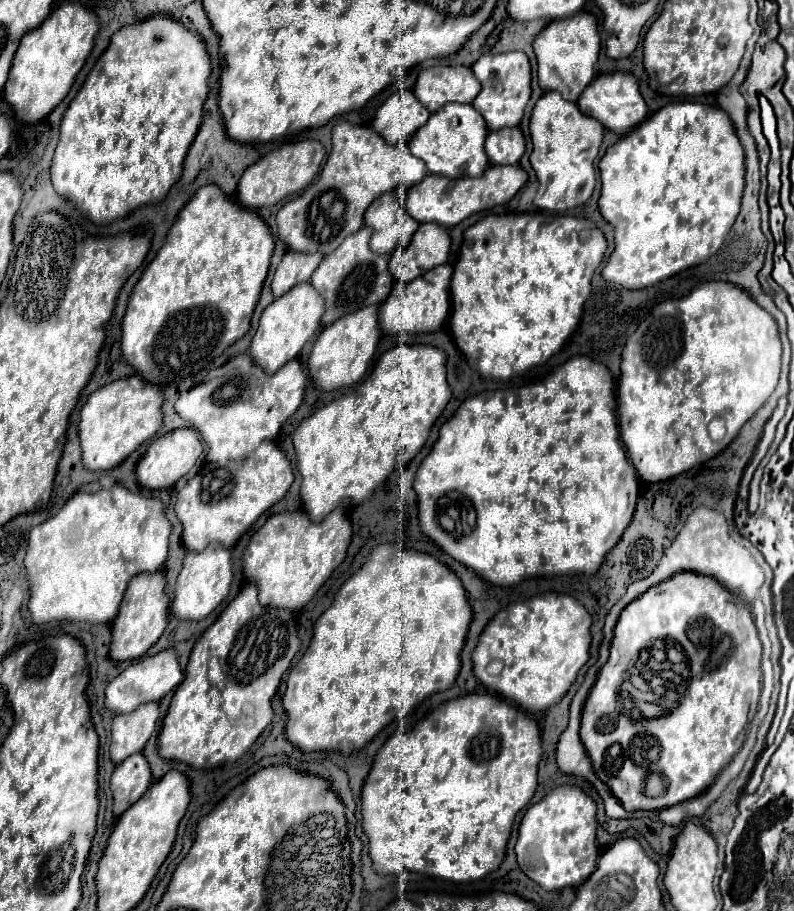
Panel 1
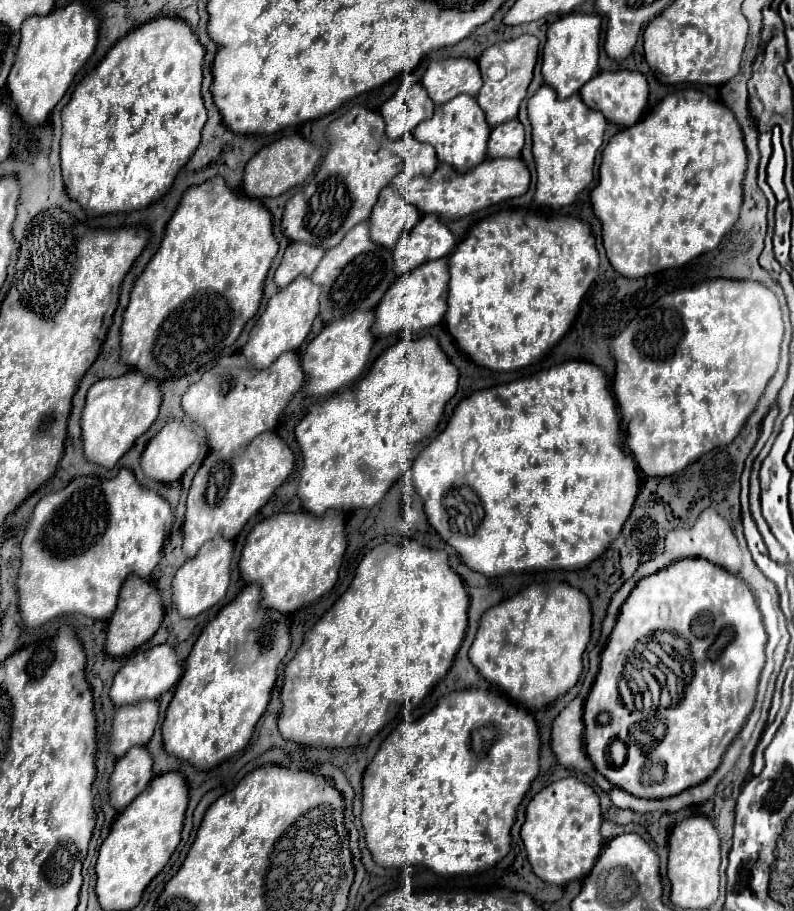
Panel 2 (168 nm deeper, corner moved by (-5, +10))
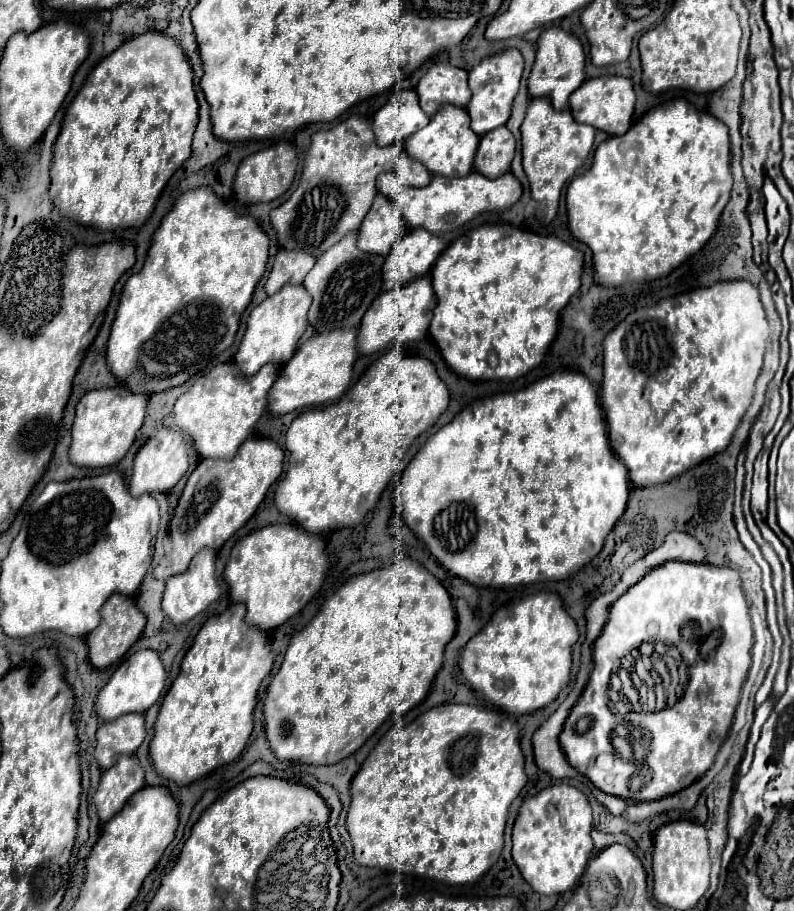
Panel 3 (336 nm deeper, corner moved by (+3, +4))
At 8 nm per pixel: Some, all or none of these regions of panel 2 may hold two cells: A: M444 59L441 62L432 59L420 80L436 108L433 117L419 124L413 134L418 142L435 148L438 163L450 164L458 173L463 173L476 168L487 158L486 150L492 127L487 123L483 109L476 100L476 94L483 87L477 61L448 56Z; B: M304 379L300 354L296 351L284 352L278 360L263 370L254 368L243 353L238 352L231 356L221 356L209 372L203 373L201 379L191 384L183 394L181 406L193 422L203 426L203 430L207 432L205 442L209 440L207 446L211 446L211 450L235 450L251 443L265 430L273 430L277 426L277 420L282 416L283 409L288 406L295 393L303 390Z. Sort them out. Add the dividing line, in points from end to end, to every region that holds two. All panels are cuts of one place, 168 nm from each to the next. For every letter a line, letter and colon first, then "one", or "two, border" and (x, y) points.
A: two, border (475, 97), (466, 93), (458, 93), (447, 101), (436, 105)
B: one

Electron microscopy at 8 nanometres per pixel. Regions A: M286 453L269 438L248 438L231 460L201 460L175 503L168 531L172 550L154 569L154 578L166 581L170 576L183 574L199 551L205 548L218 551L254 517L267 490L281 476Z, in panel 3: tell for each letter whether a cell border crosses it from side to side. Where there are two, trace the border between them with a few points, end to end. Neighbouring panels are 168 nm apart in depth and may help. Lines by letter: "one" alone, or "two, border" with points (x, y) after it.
A: one

